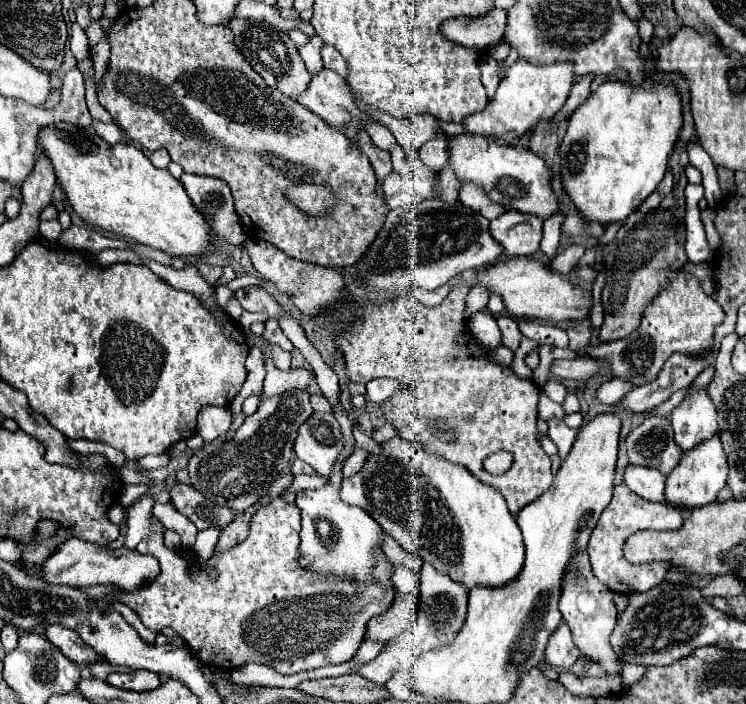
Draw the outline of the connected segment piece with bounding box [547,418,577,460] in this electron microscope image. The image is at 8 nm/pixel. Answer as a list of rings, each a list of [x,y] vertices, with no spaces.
[[[551,418],[547,420],[549,424],[549,438],[555,442],[555,446],[559,448],[559,458],[565,460],[573,442],[575,442],[575,436],[577,436],[577,430],[569,428],[563,418]]]

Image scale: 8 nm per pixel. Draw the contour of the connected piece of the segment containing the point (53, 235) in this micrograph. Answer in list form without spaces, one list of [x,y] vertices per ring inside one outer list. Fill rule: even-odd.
[[[43,220],[41,222],[41,236],[45,240],[57,242],[61,238],[61,234],[63,234],[63,228],[61,228],[61,224],[57,220]]]

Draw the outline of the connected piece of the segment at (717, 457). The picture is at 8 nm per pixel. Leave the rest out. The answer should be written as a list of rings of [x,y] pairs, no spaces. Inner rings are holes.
[[[715,434],[711,440],[699,444],[691,452],[687,452],[681,458],[681,462],[677,464],[677,468],[667,476],[667,484],[665,484],[667,504],[671,504],[671,506],[675,506],[679,510],[693,510],[695,506],[713,504],[719,490],[727,482],[727,470],[729,470],[727,458],[725,458],[725,452],[721,448],[719,436]]]

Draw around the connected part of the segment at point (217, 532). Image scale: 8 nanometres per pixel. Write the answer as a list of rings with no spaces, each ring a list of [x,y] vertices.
[[[215,526],[215,528],[207,528],[207,530],[201,530],[197,534],[197,542],[195,542],[195,552],[197,554],[213,554],[213,548],[215,544],[219,542],[219,536],[221,536],[223,528]]]

